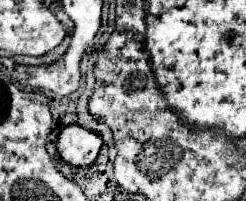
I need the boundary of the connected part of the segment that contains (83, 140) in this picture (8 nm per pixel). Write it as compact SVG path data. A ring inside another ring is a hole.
M67 125L57 139L57 151L61 159L75 167L87 167L99 155L103 139L81 125Z

